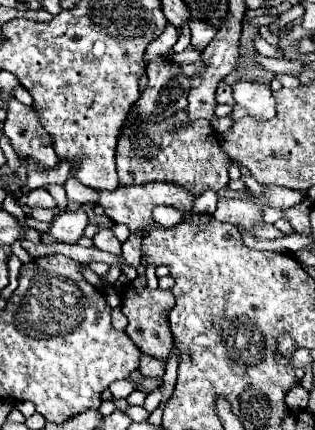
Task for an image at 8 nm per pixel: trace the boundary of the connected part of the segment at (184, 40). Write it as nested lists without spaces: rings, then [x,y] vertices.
[[[189,22],[183,24],[183,26],[180,29],[180,32],[181,33],[178,38],[178,41],[173,46],[173,51],[176,53],[180,53],[180,52],[184,51],[184,49],[190,45],[191,31],[190,31],[190,27],[189,27]]]

